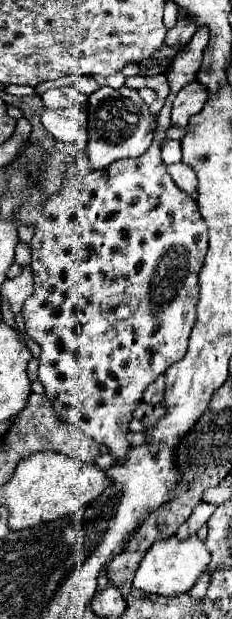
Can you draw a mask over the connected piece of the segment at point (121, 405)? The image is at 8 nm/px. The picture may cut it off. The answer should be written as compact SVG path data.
M199 28L193 40L173 58L167 74L170 94L159 114L159 130L155 132L151 148L139 158L119 160L81 180L71 180L45 204L43 220L37 224L31 242L35 292L27 298L23 314L25 334L41 346L39 382L59 418L79 426L99 444L105 444L115 462L127 458L129 422L145 388L173 362L185 356L197 316L197 276L207 254L207 224L201 218L197 202L169 178L161 160L161 142L165 130L171 126L172 101L201 70L207 42L209 32L201 32Z

